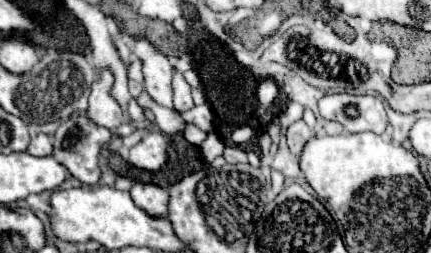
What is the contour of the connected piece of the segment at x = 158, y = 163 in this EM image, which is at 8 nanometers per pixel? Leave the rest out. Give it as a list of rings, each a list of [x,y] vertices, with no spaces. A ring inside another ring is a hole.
[[[149,132],[129,150],[129,162],[135,168],[159,172],[167,164],[167,138],[161,132]]]

